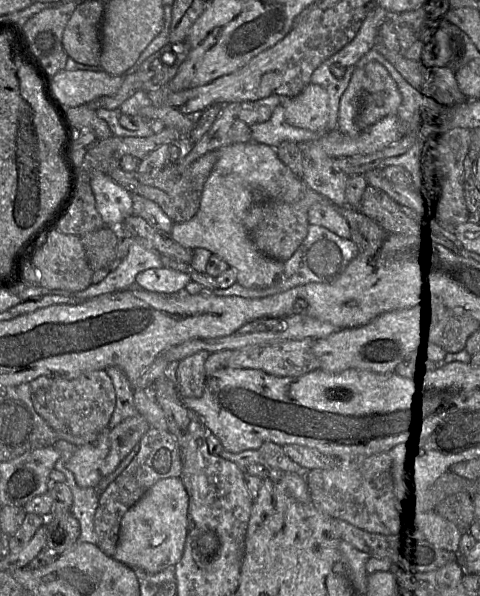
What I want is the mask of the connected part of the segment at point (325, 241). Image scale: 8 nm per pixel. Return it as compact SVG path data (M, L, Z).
M310 225L306 237L294 254L288 260L282 262L283 270L281 274L269 287L263 289L249 289L235 283L226 289L208 289L203 287L200 293L220 296L240 296L244 298L263 298L308 283L330 283L340 276L349 262L355 258L358 253L356 245L349 238L342 238L325 227Z

